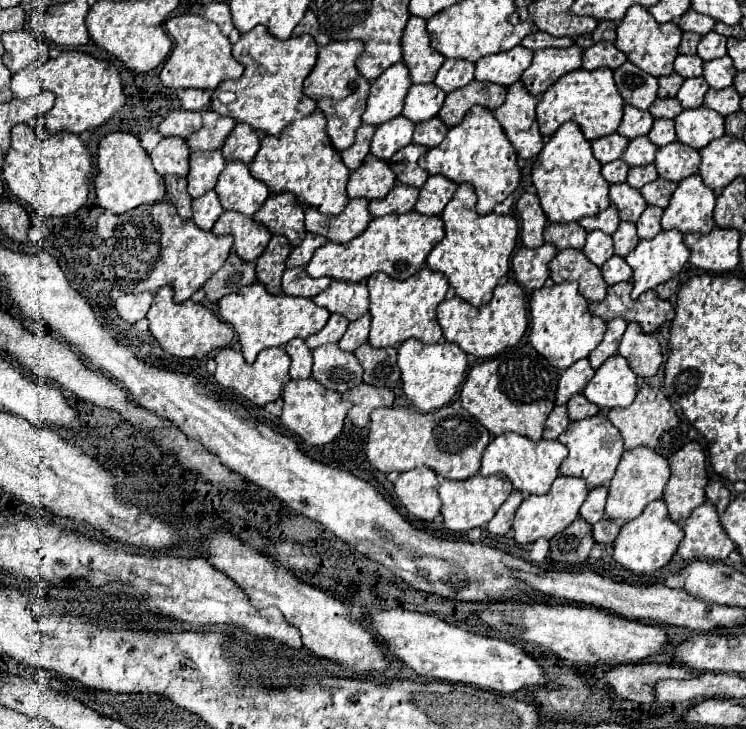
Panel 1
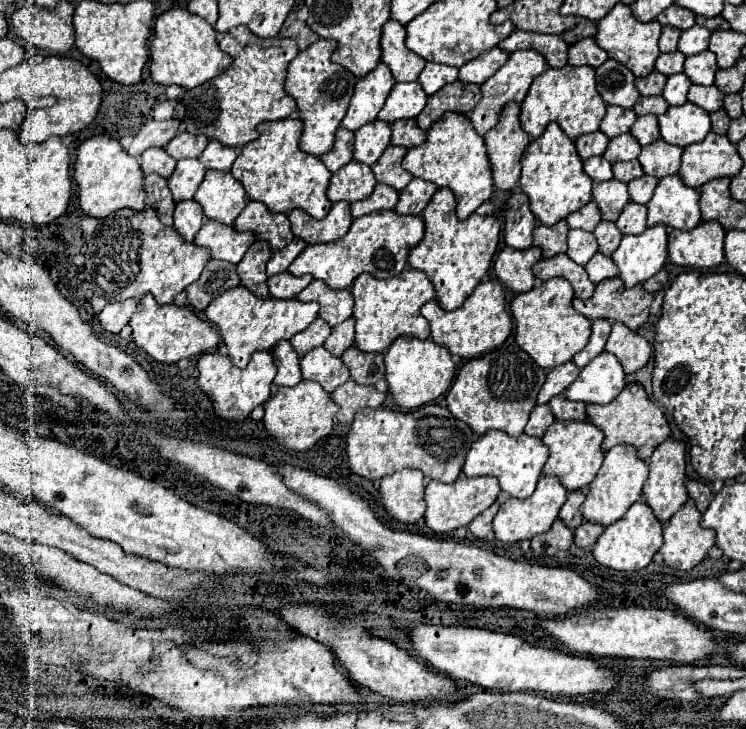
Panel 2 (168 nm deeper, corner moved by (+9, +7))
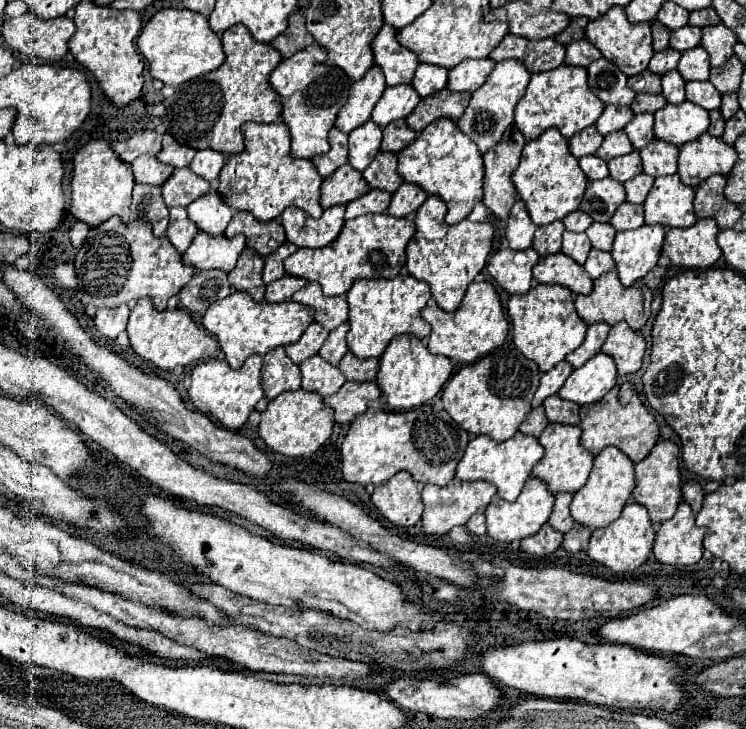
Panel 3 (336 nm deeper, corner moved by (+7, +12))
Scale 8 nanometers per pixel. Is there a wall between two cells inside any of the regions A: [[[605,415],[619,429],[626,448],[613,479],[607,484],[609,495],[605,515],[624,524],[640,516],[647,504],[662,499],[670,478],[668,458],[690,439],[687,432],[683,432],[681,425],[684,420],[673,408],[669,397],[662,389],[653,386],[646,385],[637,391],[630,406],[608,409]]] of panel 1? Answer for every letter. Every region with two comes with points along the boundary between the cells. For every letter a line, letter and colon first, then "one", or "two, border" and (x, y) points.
A: two, border (626, 449), (636, 445), (644, 445), (651, 447), (667, 459)

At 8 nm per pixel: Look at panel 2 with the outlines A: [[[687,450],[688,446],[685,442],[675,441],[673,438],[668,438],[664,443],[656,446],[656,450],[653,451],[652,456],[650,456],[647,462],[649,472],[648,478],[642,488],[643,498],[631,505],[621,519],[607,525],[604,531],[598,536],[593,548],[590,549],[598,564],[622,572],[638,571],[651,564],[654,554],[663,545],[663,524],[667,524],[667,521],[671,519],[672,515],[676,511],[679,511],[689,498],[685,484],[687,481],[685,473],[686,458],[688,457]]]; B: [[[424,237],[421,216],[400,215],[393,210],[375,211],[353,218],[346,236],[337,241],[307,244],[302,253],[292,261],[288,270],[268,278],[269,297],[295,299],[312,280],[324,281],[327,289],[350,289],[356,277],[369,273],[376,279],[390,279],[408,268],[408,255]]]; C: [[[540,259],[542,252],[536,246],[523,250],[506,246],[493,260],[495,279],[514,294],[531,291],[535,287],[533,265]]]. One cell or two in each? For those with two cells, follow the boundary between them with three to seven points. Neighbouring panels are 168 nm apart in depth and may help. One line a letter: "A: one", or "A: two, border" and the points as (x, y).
A: two, border (642, 498), (651, 511), (662, 524)
B: two, border (287, 271), (295, 275), (308, 274), (313, 279)
C: one

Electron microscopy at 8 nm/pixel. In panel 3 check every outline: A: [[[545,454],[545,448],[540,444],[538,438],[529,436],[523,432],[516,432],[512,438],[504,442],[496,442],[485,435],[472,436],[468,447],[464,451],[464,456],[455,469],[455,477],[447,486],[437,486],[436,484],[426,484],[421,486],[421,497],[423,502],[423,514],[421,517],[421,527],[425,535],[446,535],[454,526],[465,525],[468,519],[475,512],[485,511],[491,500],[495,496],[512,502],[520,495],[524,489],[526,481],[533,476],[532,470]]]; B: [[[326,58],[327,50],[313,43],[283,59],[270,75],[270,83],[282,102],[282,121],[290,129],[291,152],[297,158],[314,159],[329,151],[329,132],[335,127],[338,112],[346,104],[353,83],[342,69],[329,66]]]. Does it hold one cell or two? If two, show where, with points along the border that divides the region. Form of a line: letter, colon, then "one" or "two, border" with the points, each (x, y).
A: two, border (455, 477), (462, 480), (486, 479), (494, 485), (497, 495)
B: one

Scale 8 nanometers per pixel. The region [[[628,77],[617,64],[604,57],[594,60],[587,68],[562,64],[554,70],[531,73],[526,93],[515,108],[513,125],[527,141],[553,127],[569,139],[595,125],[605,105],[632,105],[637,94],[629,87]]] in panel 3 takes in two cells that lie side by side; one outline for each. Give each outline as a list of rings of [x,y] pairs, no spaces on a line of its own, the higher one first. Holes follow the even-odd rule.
[[[599,58],[587,67],[588,87],[605,105],[631,106],[637,94],[628,85],[628,75],[617,64]]]
[[[562,64],[554,70],[531,73],[528,87],[515,108],[513,125],[527,141],[538,138],[546,130],[556,127],[564,138],[596,124],[605,104],[588,87],[587,68]]]

